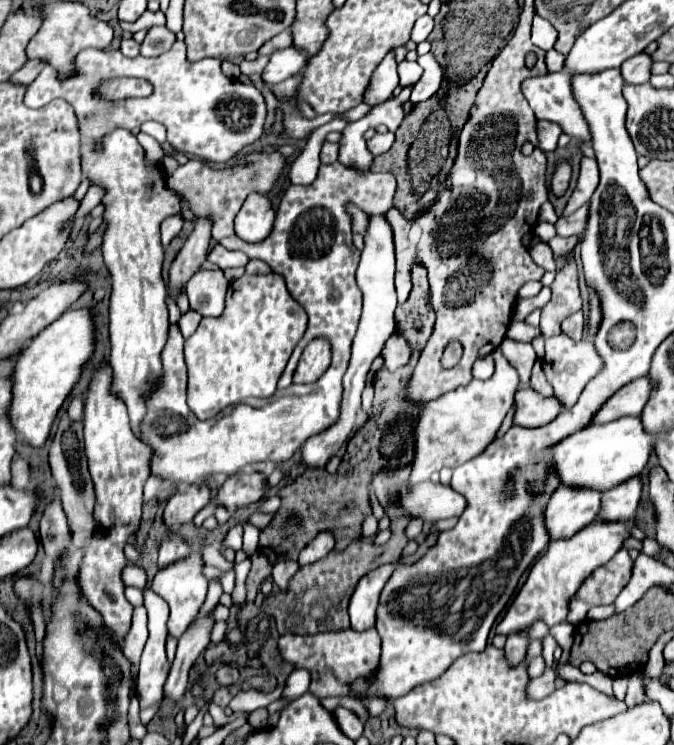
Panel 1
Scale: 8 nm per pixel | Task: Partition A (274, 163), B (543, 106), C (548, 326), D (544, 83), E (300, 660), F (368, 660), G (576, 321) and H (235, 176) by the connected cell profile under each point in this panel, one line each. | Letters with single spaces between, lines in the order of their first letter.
A H
B D
C
E F
G

